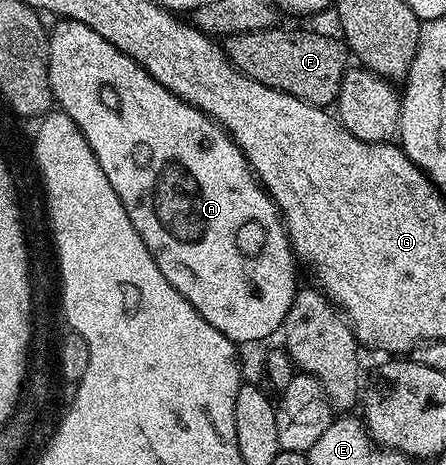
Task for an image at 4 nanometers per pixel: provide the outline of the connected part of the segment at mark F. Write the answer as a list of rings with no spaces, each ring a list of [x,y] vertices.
[[[260,30],[226,37],[225,55],[233,67],[251,80],[287,92],[312,106],[329,108],[336,103],[347,69],[347,47],[340,37],[328,38],[313,30]]]

